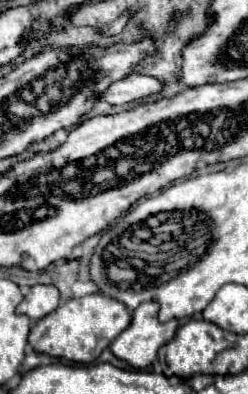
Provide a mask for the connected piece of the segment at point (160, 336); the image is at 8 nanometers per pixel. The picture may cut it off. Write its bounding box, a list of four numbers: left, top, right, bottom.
[111,302,179,368]

